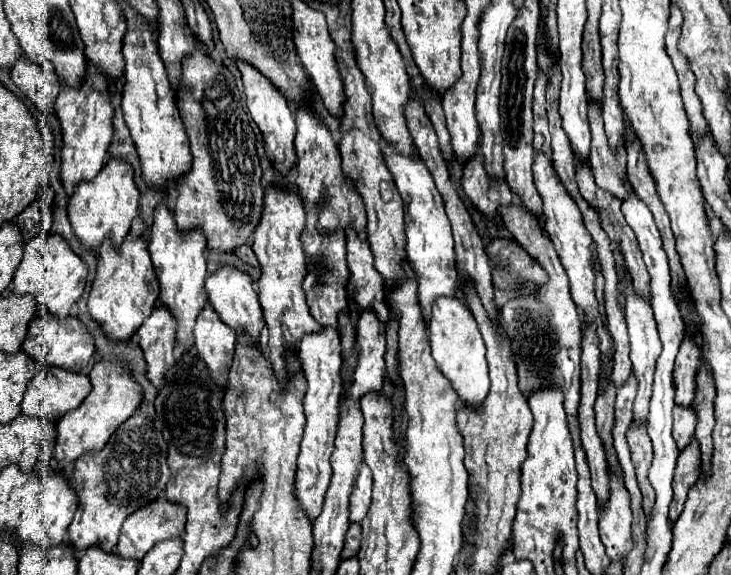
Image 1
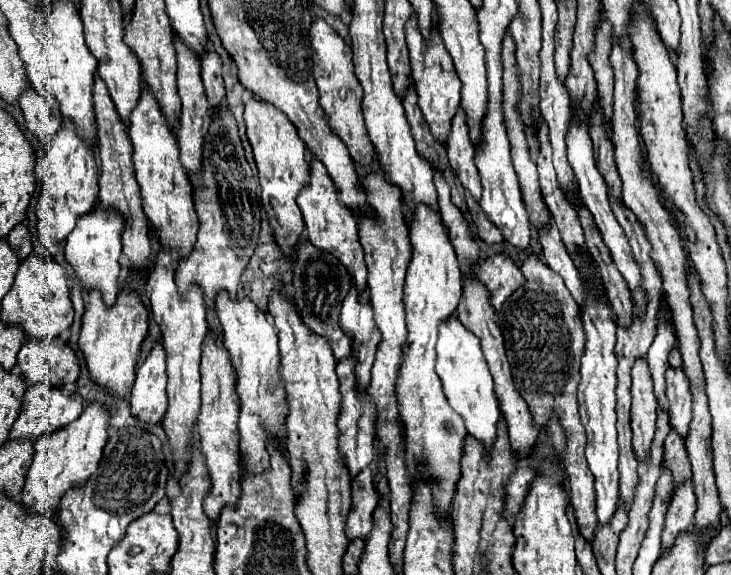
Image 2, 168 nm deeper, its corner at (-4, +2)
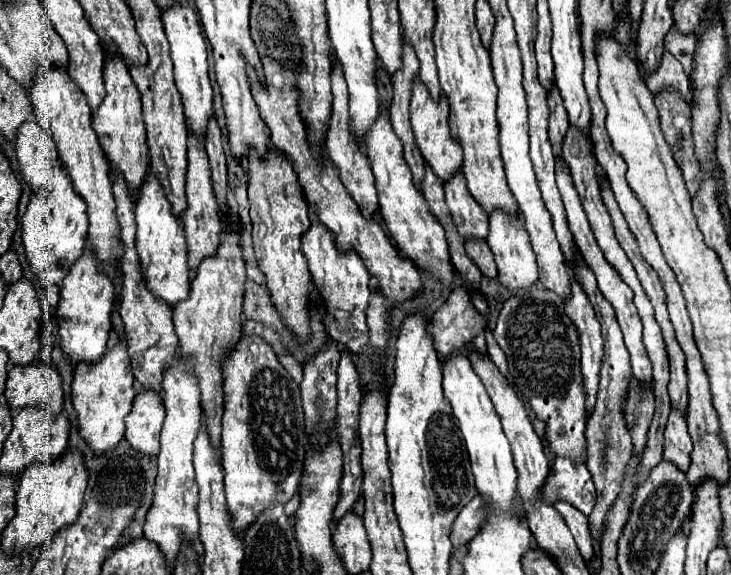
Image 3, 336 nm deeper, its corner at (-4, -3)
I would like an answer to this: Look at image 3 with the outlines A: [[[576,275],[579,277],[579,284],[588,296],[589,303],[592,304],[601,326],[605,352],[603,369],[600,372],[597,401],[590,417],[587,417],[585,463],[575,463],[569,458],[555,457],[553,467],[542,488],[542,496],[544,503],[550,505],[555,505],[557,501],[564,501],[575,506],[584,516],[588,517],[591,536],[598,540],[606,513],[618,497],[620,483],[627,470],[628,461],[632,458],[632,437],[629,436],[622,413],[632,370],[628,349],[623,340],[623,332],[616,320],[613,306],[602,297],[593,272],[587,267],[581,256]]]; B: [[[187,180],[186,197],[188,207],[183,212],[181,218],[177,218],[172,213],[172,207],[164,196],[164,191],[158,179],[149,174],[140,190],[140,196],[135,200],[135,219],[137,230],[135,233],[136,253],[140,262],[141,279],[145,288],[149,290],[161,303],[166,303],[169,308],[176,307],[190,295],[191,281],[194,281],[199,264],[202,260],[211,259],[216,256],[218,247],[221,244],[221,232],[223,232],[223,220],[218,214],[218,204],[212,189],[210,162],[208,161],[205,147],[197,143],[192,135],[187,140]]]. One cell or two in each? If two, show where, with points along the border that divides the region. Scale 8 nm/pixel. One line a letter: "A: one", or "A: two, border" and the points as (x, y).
A: two, border (585, 463), (591, 475), (596, 494), (596, 501), (589, 517)
B: two, border (181, 218), (186, 247), (188, 277), (191, 280)

